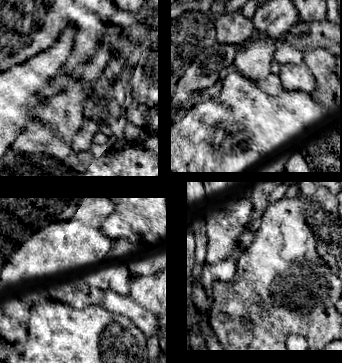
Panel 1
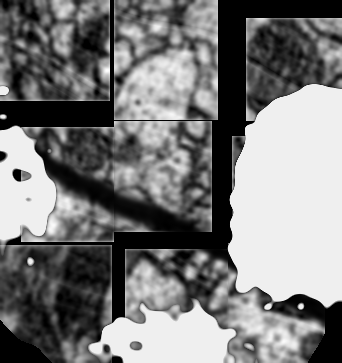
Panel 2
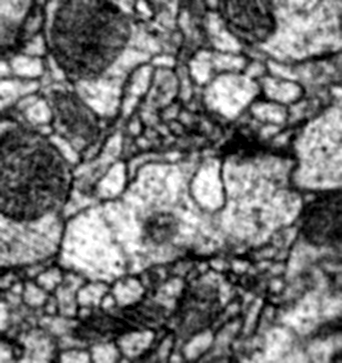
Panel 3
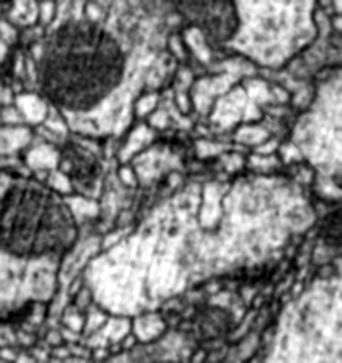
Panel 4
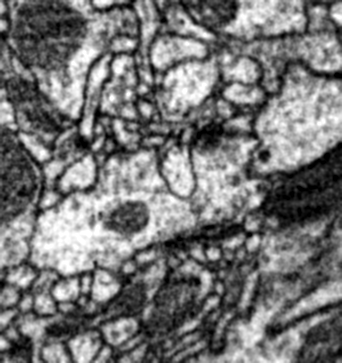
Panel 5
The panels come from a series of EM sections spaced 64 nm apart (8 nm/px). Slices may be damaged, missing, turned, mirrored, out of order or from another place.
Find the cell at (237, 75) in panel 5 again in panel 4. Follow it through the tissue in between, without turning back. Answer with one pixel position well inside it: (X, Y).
(260, 92)

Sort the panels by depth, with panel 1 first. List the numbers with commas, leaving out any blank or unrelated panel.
1, 5, 3, 2, 4

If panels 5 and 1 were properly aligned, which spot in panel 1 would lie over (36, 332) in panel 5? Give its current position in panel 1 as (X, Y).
(322, 33)

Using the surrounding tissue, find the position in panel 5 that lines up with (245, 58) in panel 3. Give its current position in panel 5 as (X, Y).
(207, 42)

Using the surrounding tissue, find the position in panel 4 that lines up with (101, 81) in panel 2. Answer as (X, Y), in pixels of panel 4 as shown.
(159, 326)

